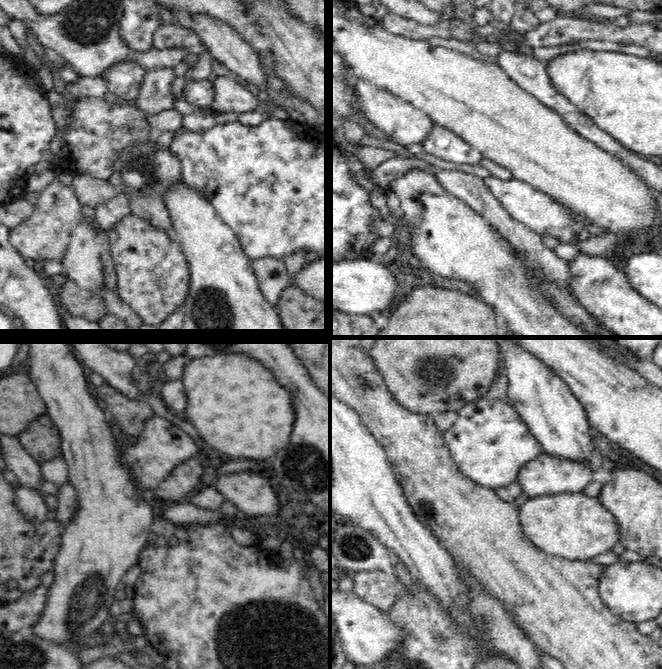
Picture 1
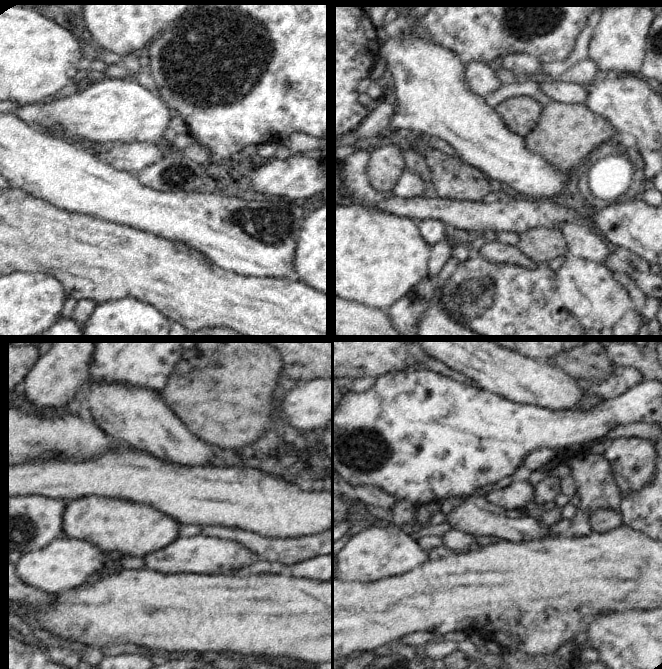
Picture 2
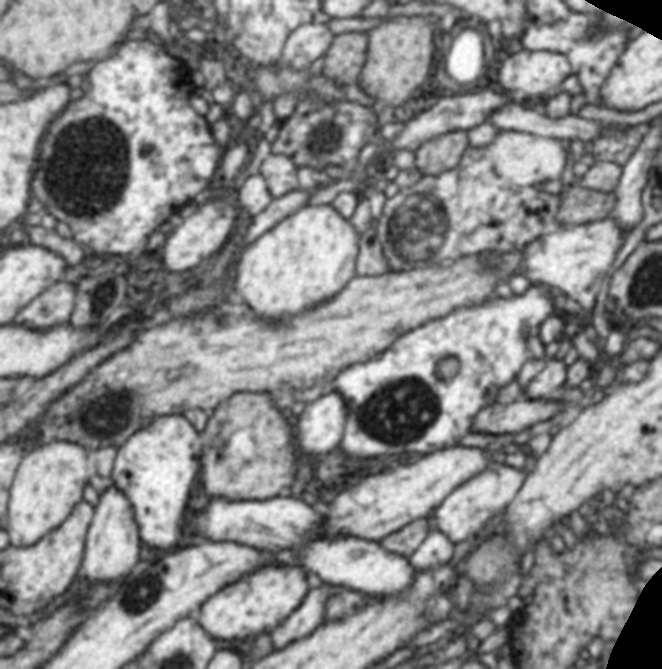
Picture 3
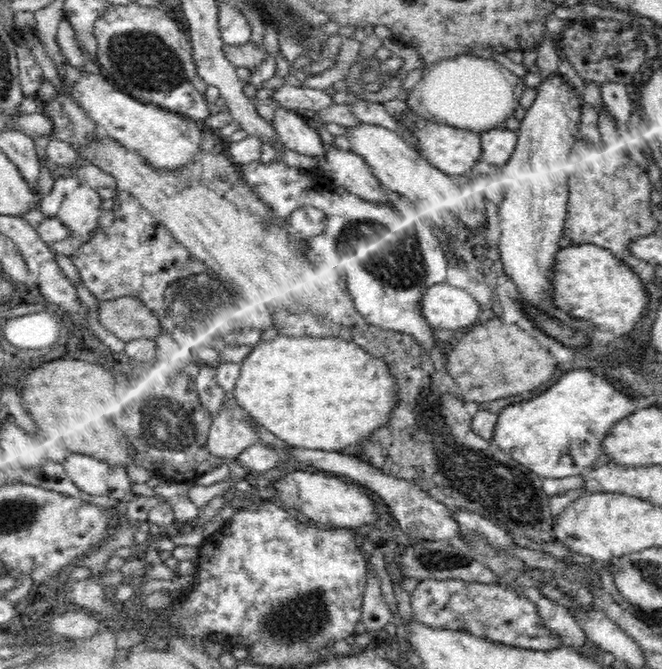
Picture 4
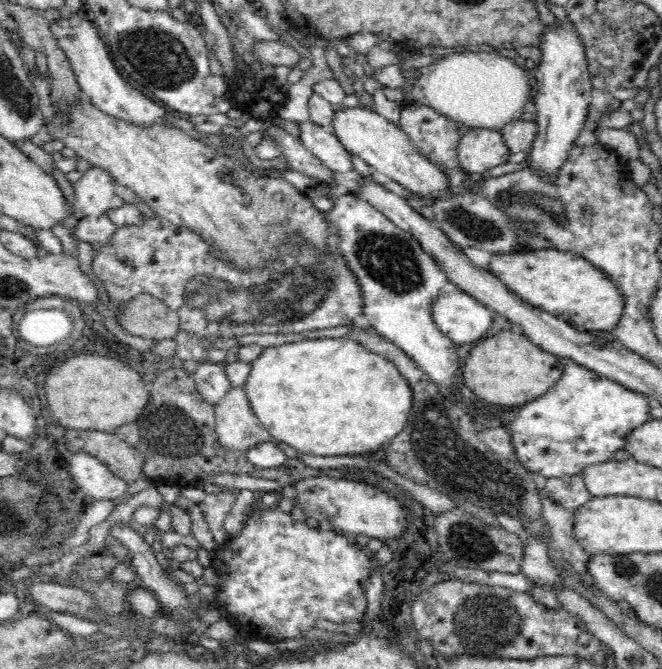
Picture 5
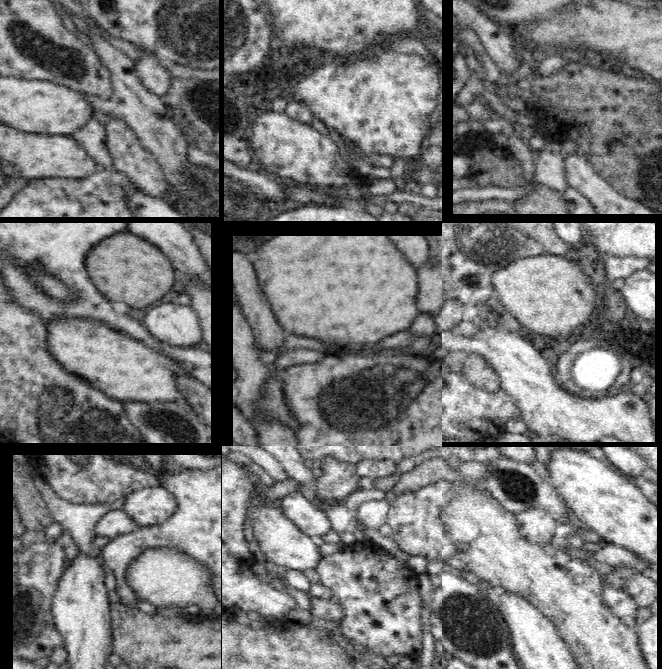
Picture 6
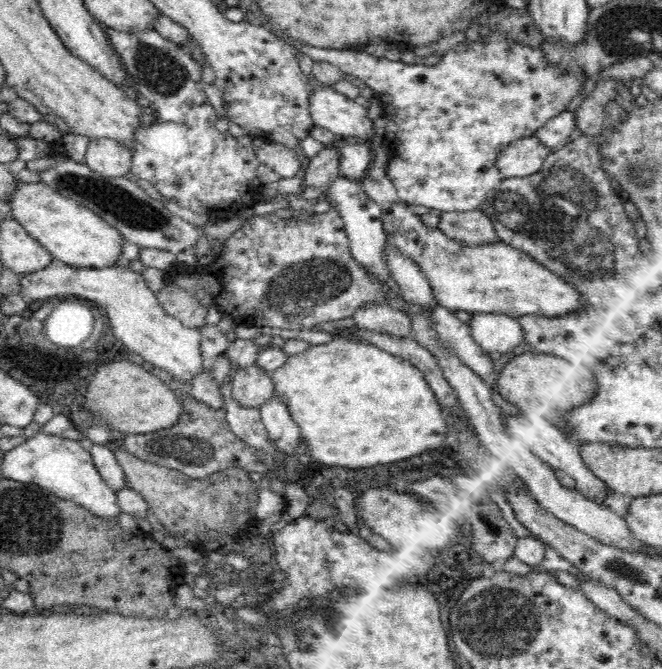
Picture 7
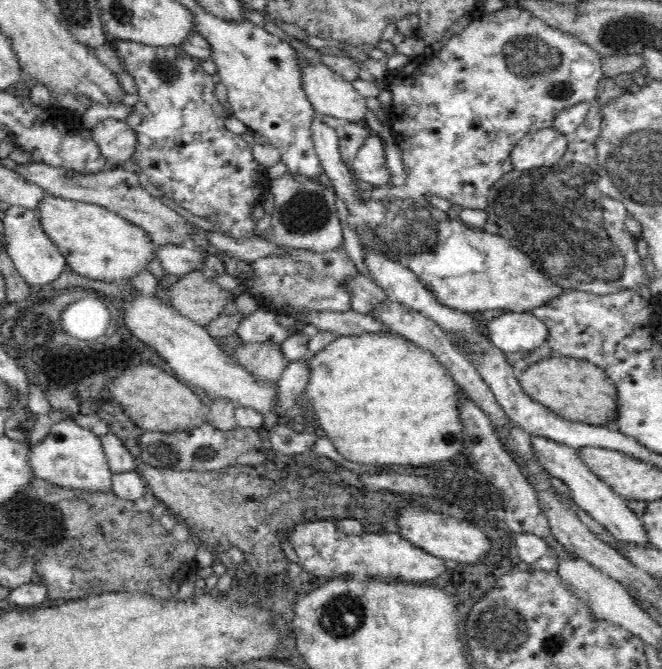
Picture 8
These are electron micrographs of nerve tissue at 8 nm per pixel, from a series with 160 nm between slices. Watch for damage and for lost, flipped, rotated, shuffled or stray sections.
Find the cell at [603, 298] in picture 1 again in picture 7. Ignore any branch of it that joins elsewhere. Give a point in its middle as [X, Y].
[494, 279]

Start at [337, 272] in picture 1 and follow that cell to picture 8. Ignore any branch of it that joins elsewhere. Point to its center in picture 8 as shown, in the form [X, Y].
[514, 332]

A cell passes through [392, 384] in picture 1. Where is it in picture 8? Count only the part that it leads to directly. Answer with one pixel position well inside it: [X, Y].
[577, 390]

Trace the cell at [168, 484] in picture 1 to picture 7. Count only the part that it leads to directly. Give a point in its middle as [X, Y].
[252, 387]

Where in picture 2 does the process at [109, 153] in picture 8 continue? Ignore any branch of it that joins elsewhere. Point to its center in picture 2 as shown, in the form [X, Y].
[587, 289]

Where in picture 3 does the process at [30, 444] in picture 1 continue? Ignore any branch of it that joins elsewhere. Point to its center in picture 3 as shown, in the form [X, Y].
[342, 62]

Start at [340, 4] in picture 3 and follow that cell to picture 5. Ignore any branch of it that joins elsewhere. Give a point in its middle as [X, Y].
[12, 412]

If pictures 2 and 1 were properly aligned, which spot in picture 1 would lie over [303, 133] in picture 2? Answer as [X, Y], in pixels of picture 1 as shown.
[240, 532]

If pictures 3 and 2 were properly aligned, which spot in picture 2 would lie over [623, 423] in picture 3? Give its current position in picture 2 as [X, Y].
[527, 577]

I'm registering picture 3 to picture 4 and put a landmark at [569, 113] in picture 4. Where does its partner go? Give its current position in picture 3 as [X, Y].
[431, 650]

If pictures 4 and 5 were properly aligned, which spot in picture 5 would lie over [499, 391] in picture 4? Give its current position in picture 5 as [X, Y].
[494, 394]

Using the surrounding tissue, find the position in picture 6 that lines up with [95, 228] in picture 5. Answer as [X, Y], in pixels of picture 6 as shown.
[550, 466]

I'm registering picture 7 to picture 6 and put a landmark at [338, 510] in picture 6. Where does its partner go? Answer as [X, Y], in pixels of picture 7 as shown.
[303, 164]

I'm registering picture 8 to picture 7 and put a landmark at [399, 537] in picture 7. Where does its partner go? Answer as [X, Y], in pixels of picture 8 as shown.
[400, 531]

